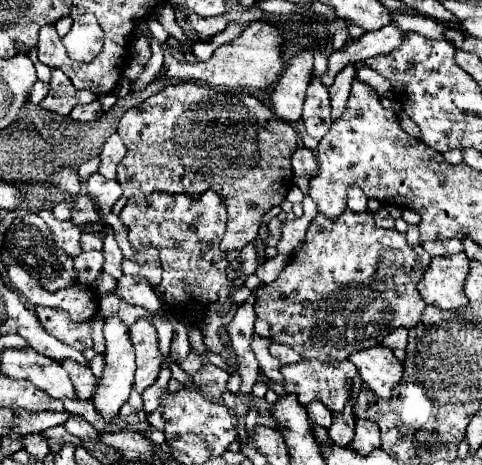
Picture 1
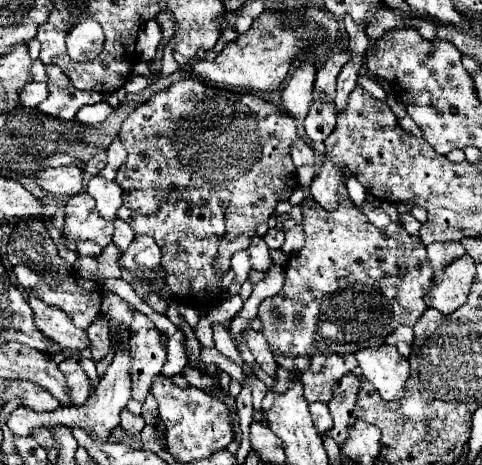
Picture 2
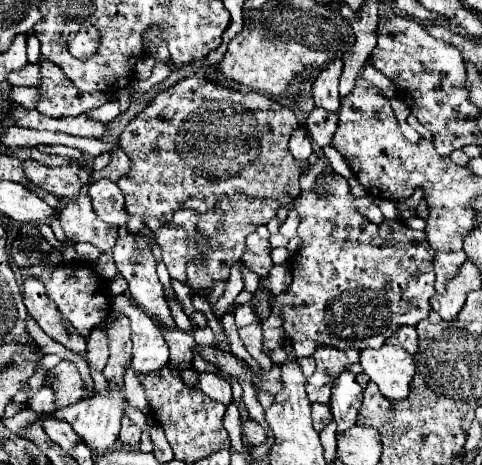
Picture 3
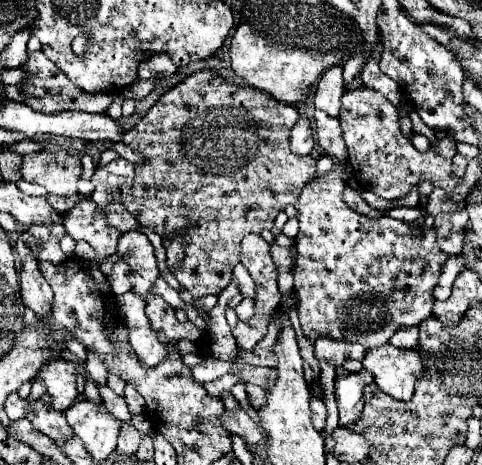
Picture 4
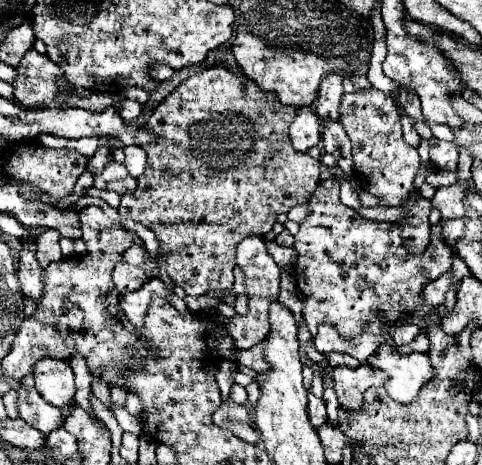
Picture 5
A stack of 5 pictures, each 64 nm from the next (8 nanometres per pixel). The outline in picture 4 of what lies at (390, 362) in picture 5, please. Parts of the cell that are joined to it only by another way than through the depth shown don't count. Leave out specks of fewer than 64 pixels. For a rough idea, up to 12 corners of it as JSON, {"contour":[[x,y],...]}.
{"contour":[[372,348],[362,364],[382,392],[412,400],[424,374],[418,350]]}

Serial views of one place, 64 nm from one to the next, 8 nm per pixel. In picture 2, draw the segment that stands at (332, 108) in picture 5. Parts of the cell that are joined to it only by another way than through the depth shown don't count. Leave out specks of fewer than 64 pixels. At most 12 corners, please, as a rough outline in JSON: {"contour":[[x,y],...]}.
{"contour":[[348,52],[334,54],[316,74],[314,98],[334,104],[336,76]]}

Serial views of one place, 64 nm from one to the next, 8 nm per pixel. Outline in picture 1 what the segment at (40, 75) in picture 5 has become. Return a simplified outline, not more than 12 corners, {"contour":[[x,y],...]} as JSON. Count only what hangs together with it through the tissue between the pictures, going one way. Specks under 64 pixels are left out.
{"contour":[[52,68],[50,92],[40,108],[68,118],[78,104],[96,94],[78,94],[64,72]]}

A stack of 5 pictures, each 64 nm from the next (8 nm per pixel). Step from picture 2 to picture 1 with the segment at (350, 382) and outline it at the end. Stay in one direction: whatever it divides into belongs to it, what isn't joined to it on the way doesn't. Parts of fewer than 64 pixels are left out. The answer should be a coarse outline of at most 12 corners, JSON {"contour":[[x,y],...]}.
{"contour":[[352,404],[334,414],[328,430],[336,446],[348,446],[354,436]]}

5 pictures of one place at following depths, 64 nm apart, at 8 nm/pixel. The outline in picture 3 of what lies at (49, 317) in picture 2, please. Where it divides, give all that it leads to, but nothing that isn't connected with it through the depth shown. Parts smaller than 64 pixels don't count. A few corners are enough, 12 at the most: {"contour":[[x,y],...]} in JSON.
{"contour":[[26,278],[28,314],[50,338],[76,354],[86,340],[72,332],[48,298],[40,278]]}

